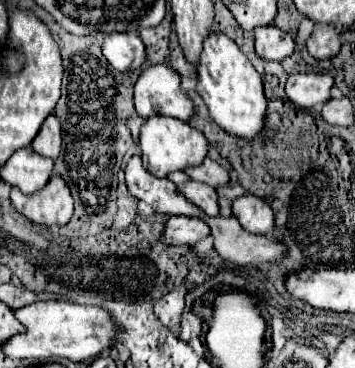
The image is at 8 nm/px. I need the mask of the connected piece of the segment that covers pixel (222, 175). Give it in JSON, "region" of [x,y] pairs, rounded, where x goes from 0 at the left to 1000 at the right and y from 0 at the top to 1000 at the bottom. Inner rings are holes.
{"region":[[[580,429],[569,446],[558,451],[524,451],[518,467],[530,473],[535,489],[558,489],[558,495],[575,495],[575,500],[592,500],[592,505],[625,505],[625,500],[642,500],[642,467],[603,435]]]}

